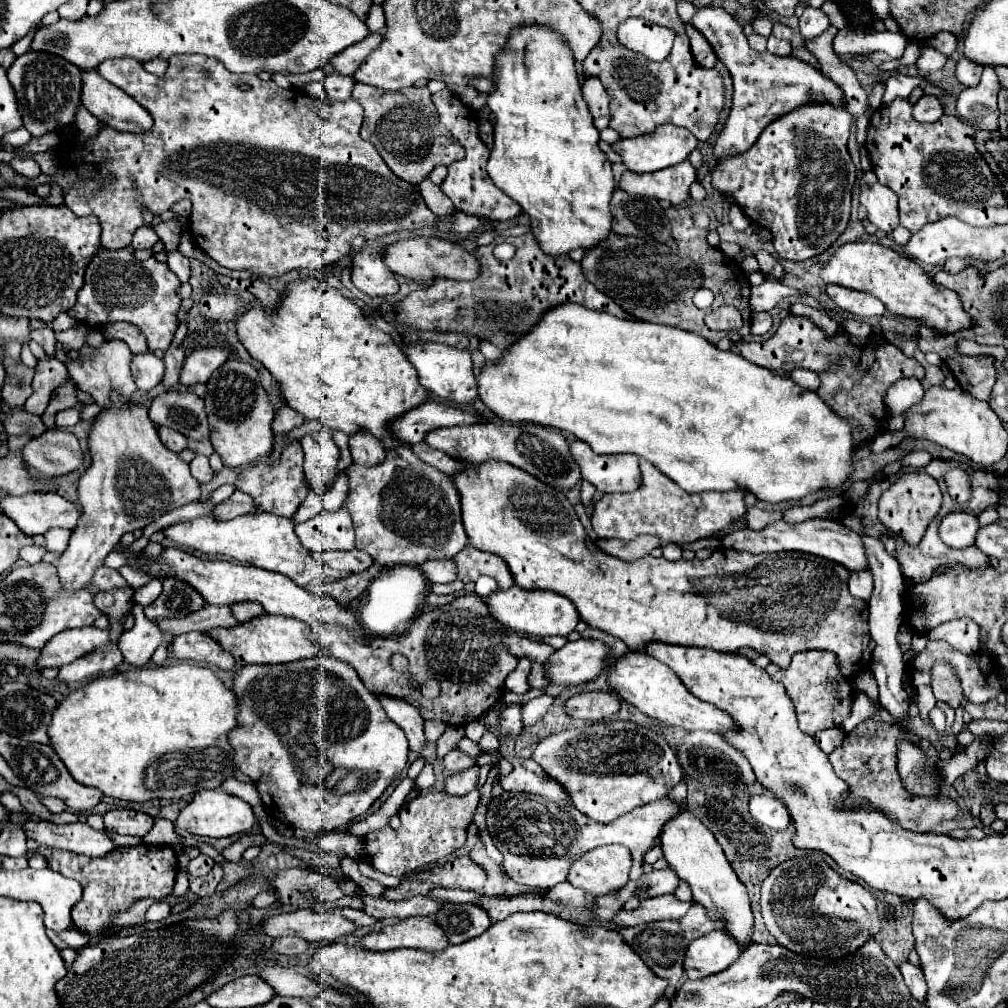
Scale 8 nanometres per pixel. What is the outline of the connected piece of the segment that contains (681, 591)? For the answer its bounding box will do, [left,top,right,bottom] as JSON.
[452,461,870,677]

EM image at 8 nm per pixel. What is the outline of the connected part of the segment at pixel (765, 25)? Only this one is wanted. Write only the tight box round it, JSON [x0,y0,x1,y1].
[752,17,772,37]

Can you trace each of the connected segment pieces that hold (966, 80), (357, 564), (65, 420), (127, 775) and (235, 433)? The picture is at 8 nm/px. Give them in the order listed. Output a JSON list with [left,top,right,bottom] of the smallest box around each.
[[956,57,982,87],[322,549,372,573],[56,407,80,427],[48,663,236,801],[204,359,274,467]]

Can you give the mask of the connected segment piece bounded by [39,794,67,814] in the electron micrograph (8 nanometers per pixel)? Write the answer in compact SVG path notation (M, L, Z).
M39 794L39 799L52 814L60 814L67 808L66 804L59 798L45 797Z

